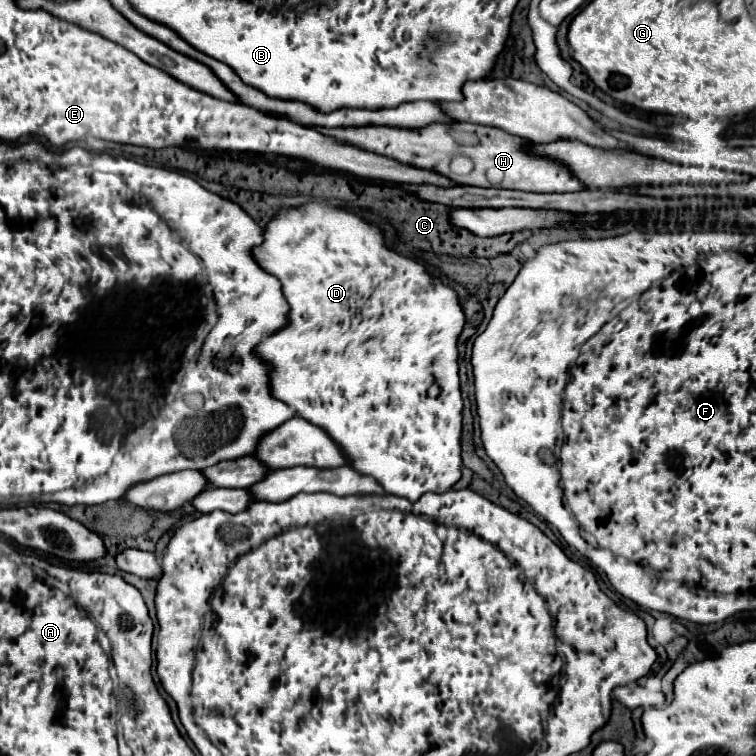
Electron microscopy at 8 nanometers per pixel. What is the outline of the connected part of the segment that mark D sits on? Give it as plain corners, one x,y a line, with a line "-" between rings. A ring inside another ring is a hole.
313,202
313,204
301,206
301,208
281,210
267,224
265,242
259,248
255,248
255,258
259,258
257,262
259,262
259,266
263,266
263,270
267,270
269,274
273,274
273,276
277,276
281,280
283,296
287,298
287,302
291,306
289,326
283,328
281,332
269,336
263,344
259,344
255,348
255,352
265,362
273,364
271,392
275,394
275,398
279,398
281,402
295,408
295,412
301,418
305,418
311,424
323,428
343,448
343,452
351,458
351,468
355,468
361,474
375,476
377,482
389,494
403,496
403,498
409,498
411,502
415,502
427,492
447,492
461,478
461,456
459,456
461,454
461,444
459,444
459,440
461,440
463,400
461,400
459,376
457,376
457,354
453,354
453,352
455,352
455,346
457,346
455,338
459,338
459,334
463,330
465,316
463,316
463,310
459,306
457,294
449,286
443,286
441,280
431,278
425,272
423,264
415,262
411,258
399,256
393,250
387,250
385,244
383,244
383,234
381,234
379,228
367,224
365,220
361,220
357,214
353,214
349,210
329,206
327,202
-
431,384
439,386
439,394
435,398
429,398
429,394
427,394

